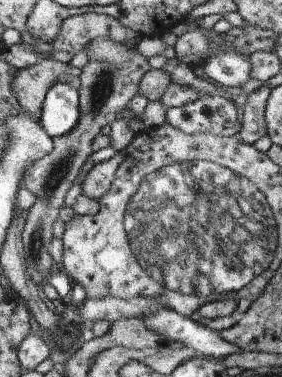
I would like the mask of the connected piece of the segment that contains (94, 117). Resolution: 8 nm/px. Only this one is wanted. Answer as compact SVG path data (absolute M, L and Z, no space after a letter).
M107 38L90 40L87 46L87 64L81 68L81 74L77 77L77 89L79 100L79 118L73 130L69 134L52 138L53 148L43 158L33 161L27 167L22 178L21 186L29 190L35 196L35 202L28 208L27 217L21 232L23 245L23 258L25 259L26 271L33 284L40 286L45 276L56 267L51 261L47 251L51 240L51 224L58 217L66 192L72 186L75 176L81 165L92 153L91 141L99 130L117 119L119 110L137 94L139 80L150 69L150 64L144 56L133 50L125 42L111 42Z

